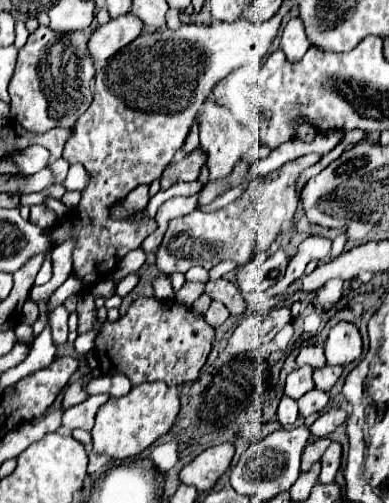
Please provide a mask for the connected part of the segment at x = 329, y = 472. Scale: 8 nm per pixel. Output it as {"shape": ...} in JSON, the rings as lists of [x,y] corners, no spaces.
{"shape":[[[331,442],[329,448],[325,450],[323,458],[321,458],[319,482],[321,484],[331,484],[335,480],[335,474],[339,470],[339,464],[341,464],[341,444],[339,442]]]}

